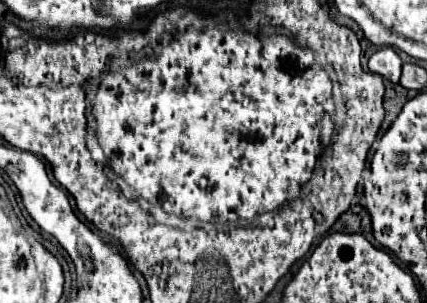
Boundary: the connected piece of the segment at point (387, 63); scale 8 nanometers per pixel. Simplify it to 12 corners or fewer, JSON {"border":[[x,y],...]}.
{"border":[[380,48],[368,60],[370,72],[400,80],[402,60],[392,48]]}

